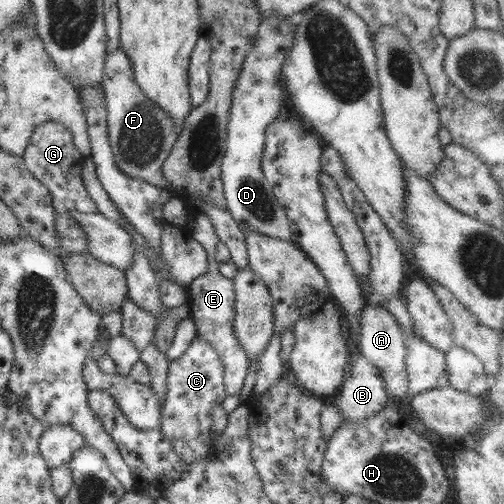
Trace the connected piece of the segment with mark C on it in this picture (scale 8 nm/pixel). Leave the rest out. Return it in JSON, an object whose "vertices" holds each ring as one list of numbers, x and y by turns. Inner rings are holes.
{"vertices":[[195,338,182,357,169,362,166,386,160,430,171,440,174,452,181,456,183,464,186,464,187,467,191,462,196,462,208,454,208,450,214,444,214,439,218,438,228,425,229,414,224,411,222,406,227,398,226,389,224,389,224,365,209,342]]}

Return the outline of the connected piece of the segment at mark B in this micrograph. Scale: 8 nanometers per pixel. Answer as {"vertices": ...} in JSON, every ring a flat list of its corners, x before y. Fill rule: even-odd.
{"vertices":[[358,354,352,366,352,375,335,394,335,407,344,421,362,421,376,415,389,402,382,372,368,359]]}

